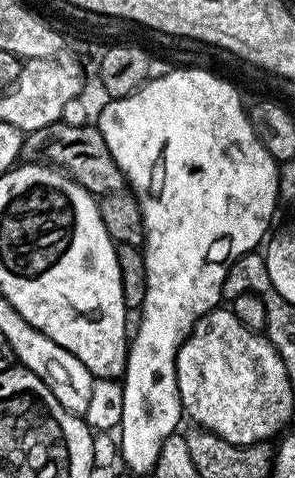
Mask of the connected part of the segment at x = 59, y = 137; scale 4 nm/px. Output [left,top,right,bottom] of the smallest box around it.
[21,121,126,197]

